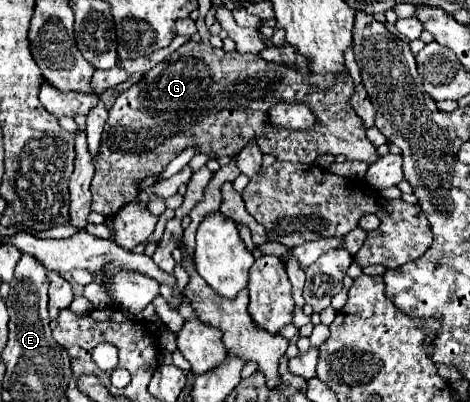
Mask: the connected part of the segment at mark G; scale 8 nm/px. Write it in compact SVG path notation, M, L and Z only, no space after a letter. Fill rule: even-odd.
M186 42L170 58L156 64L148 74L144 74L138 82L134 82L126 92L116 98L116 104L110 108L110 118L104 126L104 134L100 140L100 150L96 154L94 166L96 174L92 180L92 212L98 212L106 218L112 218L124 204L132 202L138 194L138 184L144 176L160 174L166 166L188 146L200 146L202 154L212 158L234 156L238 154L248 140L258 138L258 146L264 154L272 154L276 160L288 162L304 162L312 164L322 154L332 156L346 156L348 160L366 162L368 166L380 160L376 146L366 138L366 128L362 118L350 108L348 100L354 90L354 80L350 72L344 74L305 74L280 66L274 62L262 60L258 54L238 54L238 52L224 52L222 48L212 48L210 42ZM276 100L304 100L312 104L316 112L316 128L308 132L280 132L280 128L272 128L268 122L268 108Z

